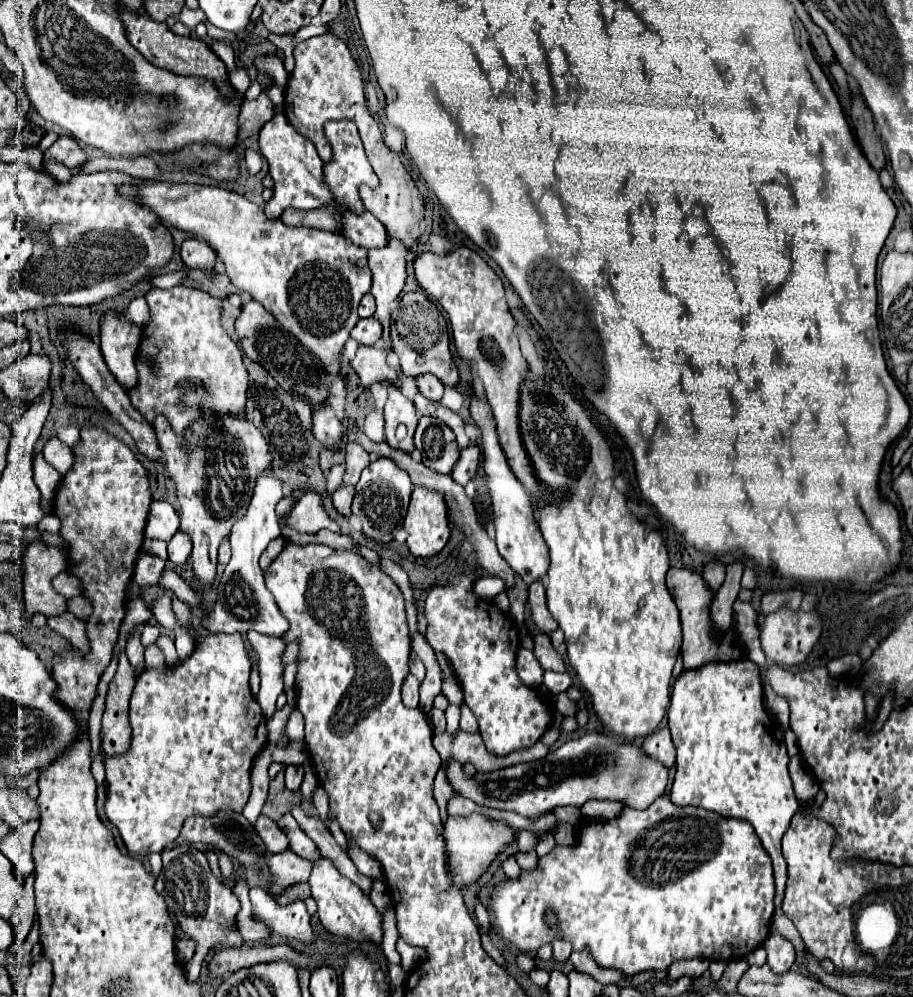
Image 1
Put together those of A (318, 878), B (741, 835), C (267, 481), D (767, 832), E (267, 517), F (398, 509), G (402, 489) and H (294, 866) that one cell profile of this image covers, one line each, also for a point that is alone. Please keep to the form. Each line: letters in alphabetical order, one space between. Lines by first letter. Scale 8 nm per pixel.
A
B
C E
D
F G
H

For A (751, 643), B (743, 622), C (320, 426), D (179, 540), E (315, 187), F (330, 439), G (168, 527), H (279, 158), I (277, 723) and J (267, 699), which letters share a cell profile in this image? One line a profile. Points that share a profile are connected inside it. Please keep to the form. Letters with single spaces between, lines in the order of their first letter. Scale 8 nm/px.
A B
C F
D
E H
G
I
J

